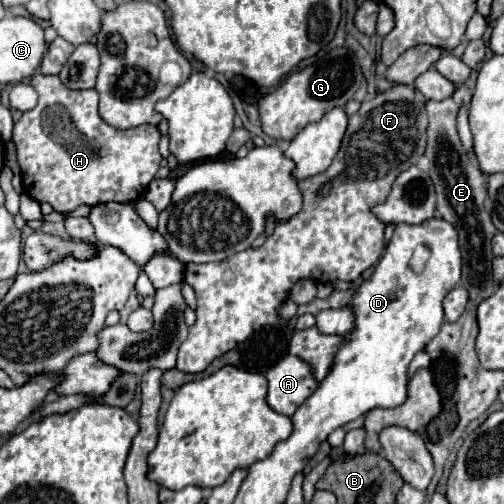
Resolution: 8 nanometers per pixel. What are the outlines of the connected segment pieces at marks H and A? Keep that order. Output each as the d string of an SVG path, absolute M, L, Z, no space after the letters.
M36 73L30 85L38 93L38 105L24 111L20 121L14 123L12 141L18 151L18 165L22 169L22 185L26 195L38 203L50 203L54 211L68 213L80 205L98 205L108 201L130 203L144 195L148 183L160 169L162 155L158 141L162 137L156 125L138 125L134 129L116 129L108 125L98 113L98 91L96 89L68 89L58 75Z
M284 357L276 367L266 373L268 379L268 405L292 417L296 409L316 391L316 381L310 367L298 357Z

